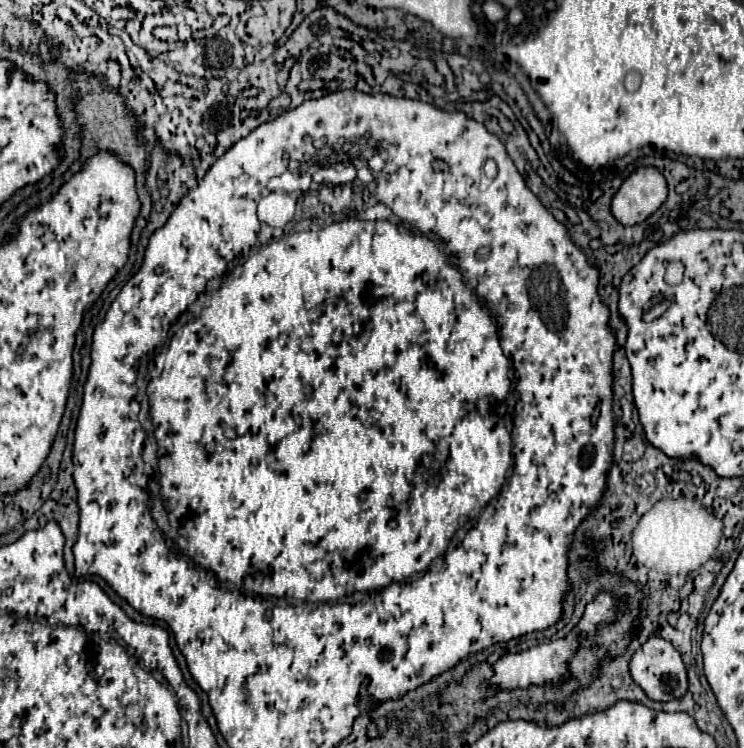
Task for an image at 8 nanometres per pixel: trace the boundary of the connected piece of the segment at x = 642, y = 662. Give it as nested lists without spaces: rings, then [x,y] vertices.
[[[650,637],[632,657],[630,661],[630,673],[634,681],[642,687],[642,691],[652,699],[652,701],[674,701],[682,699],[686,689],[688,689],[688,675],[686,675],[686,665],[680,657],[680,653],[672,647],[662,637]]]

